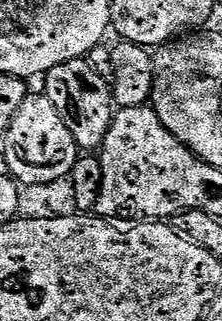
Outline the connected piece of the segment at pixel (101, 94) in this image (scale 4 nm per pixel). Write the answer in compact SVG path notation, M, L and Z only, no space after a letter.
M83 59L52 67L52 71L44 77L44 95L54 104L56 111L60 111L64 127L72 131L72 137L76 139L79 150L98 151L108 135L108 127L114 118L116 106L111 82L107 78L105 81L88 62L89 60Z

